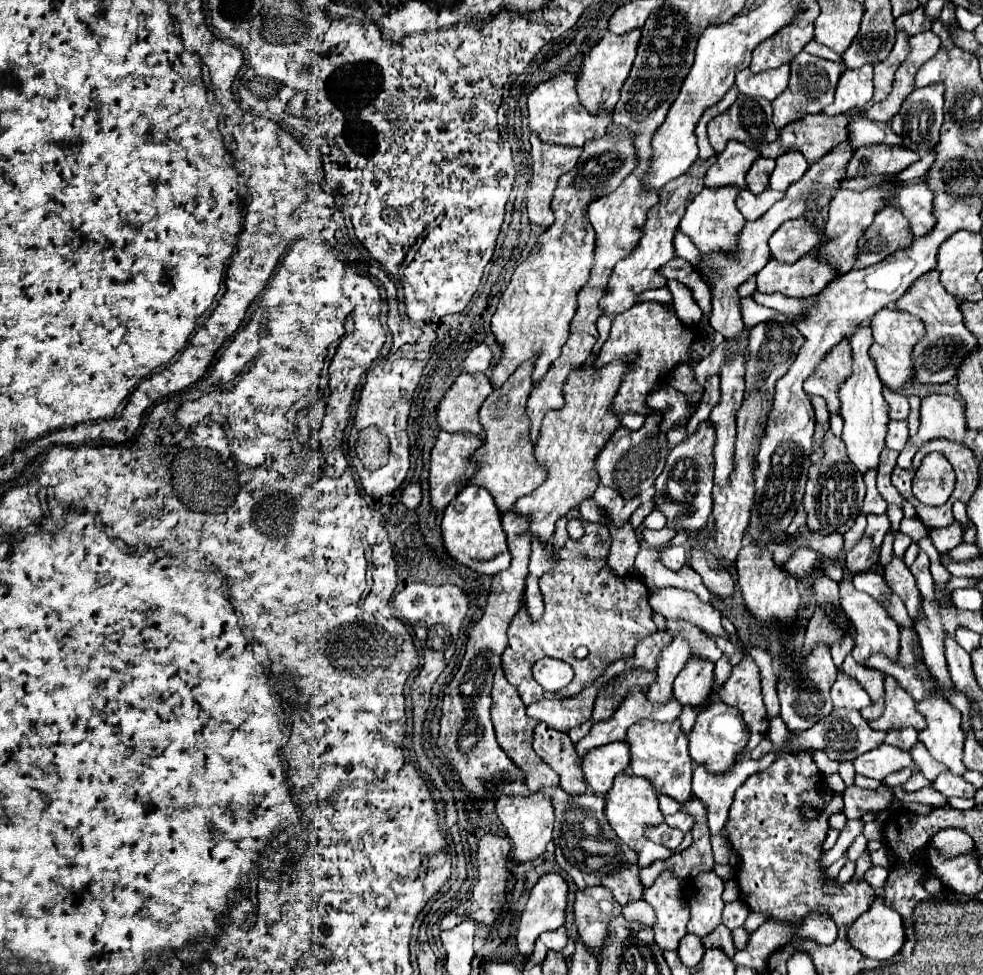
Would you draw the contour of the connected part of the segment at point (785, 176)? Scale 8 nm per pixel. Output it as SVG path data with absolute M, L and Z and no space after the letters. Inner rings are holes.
M786 152L776 158L776 168L770 174L768 188L784 192L792 182L800 180L808 170L808 162L800 152Z

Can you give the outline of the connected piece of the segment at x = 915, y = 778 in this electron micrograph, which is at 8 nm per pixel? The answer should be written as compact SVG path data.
M914 772L914 774L910 776L910 780L902 784L902 790L904 790L904 792L916 792L916 790L920 790L920 788L928 786L928 784L930 784L930 782L924 778L924 774Z

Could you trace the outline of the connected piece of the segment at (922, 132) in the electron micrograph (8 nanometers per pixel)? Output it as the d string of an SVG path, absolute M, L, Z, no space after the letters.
M932 84L916 88L900 112L890 120L890 128L908 140L906 148L920 156L932 150L940 138L940 126L944 122L944 86Z

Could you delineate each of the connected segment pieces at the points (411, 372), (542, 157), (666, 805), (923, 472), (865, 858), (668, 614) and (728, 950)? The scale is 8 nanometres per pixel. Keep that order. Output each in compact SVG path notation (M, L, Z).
M390 306L388 312L388 326L394 336L394 344L390 350L390 356L386 360L380 360L374 368L366 374L366 384L360 392L356 418L351 421L351 430L348 437L357 437L360 431L374 425L384 430L384 434L390 438L390 460L386 466L370 472L370 470L358 470L362 488L372 498L382 498L400 488L404 482L408 468L410 468L410 444L408 444L408 432L406 422L410 414L410 402L412 394L418 388L422 370L430 358L432 348L436 346L436 332L428 324L414 324L406 320L398 308Z
M536 134L530 136L530 144L532 144L532 182L530 182L530 190L528 190L528 202L526 202L526 210L528 210L528 220L530 224L552 224L554 222L554 214L550 210L550 202L556 190L556 182L564 172L570 172L576 166L578 156L582 154L582 148L568 148L568 146L552 146L552 144L544 144L540 138L536 138Z
M658 794L658 801L659 801L659 807L660 810L664 815L672 815L678 812L683 804L678 803L673 798L670 798L669 796Z
M928 454L912 480L914 496L924 505L940 506L948 502L954 490L954 470L944 454Z
M866 850L866 852L856 860L856 874L854 874L854 878L856 878L856 880L862 880L862 878L864 878L864 872L866 872L870 866L872 866L872 862L870 862L870 850Z
M654 588L650 590L648 602L652 610L660 612L664 618L682 618L704 628L708 634L734 640L734 636L728 636L722 628L721 613L710 602L702 602L694 592L680 588Z
M722 924L718 926L712 934L708 934L704 940L702 940L702 946L704 948L718 948L718 950L724 950L724 954L728 956L734 956L736 954L736 948L732 944L732 938L730 938L730 930Z

